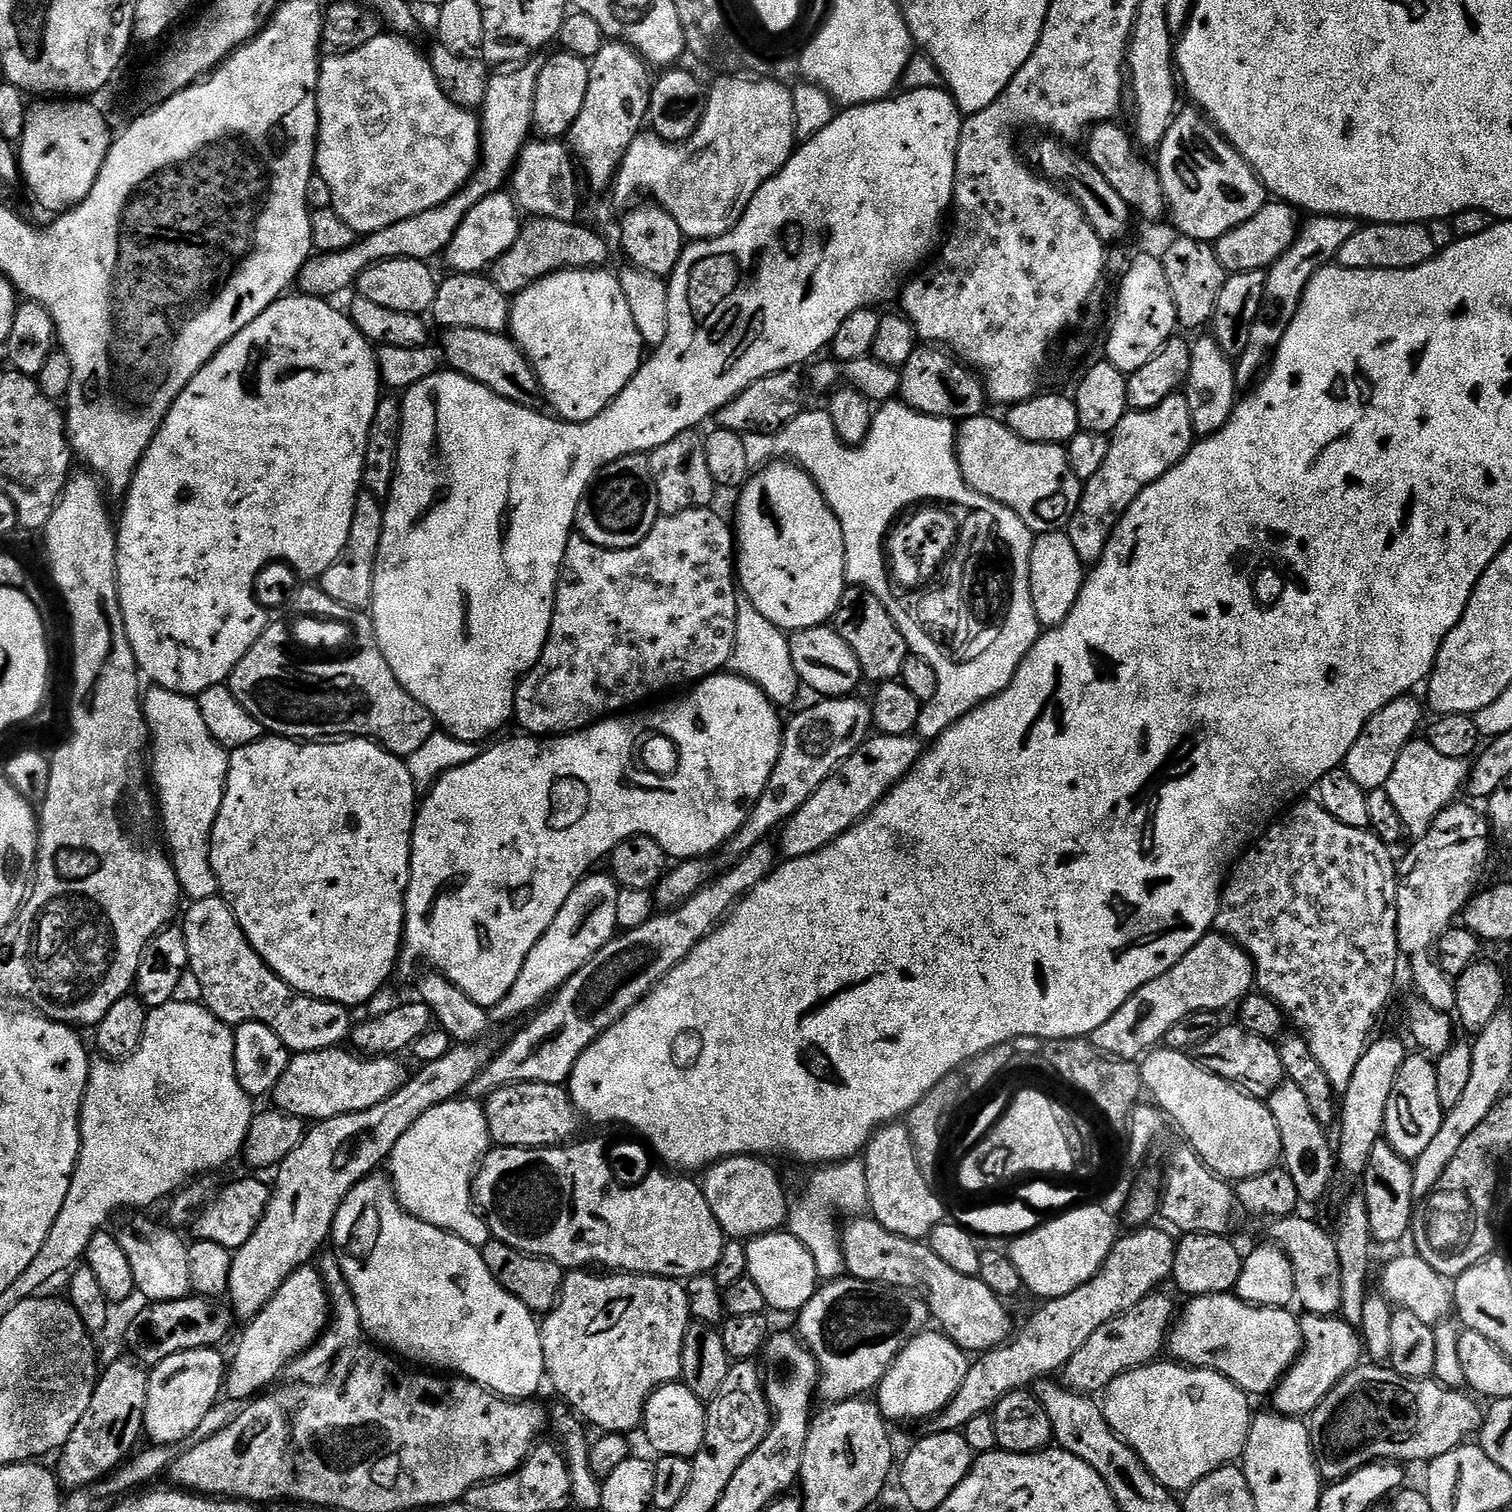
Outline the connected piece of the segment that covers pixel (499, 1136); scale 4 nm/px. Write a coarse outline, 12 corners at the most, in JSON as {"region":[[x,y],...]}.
{"region":[[562,1084],[483,1101],[493,1145],[554,1148],[582,1117]]}

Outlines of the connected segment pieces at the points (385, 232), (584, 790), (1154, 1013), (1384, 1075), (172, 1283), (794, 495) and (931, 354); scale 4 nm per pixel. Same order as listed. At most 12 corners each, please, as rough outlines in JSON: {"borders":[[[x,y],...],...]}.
{"borders":[[[539,59],[489,75],[482,166],[434,210],[313,255],[299,291],[332,298],[371,264],[428,262],[509,183],[534,132]],[[707,676],[427,789],[400,960],[493,1009],[622,842],[711,857],[784,724]],[[1202,937],[1130,994],[1092,1045],[1139,1061],[1195,1012],[1239,1005],[1248,954]],[[1394,1037],[1373,1039],[1338,1104],[1338,1168],[1363,1173],[1398,1070]],[[148,1224],[119,1239],[148,1302],[192,1292],[188,1244]],[[795,462],[739,489],[734,572],[791,634],[846,587],[842,526]],[[917,346],[899,399],[953,422],[981,415],[983,379],[940,346]]]}

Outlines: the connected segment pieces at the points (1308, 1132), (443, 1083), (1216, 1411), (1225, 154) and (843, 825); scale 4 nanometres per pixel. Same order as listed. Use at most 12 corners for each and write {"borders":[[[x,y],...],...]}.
{"borders":[[[1299,1086],[1266,1101],[1305,1205],[1328,1192],[1334,1148]],[[456,1044],[386,1102],[321,1120],[275,1169],[227,1303],[253,1320],[338,1206],[494,1055]],[[1179,1362],[1124,1372],[1104,1420],[1184,1494],[1243,1457],[1248,1393]],[[1203,111],[1158,149],[1167,215],[1215,242],[1266,203],[1256,172]],[[869,735],[778,832],[784,860],[855,826],[921,755]]]}

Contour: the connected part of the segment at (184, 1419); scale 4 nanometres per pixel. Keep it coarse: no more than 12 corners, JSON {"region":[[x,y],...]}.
{"region":[[186,1350],[148,1373],[145,1437],[183,1445],[222,1396],[226,1356]]}

